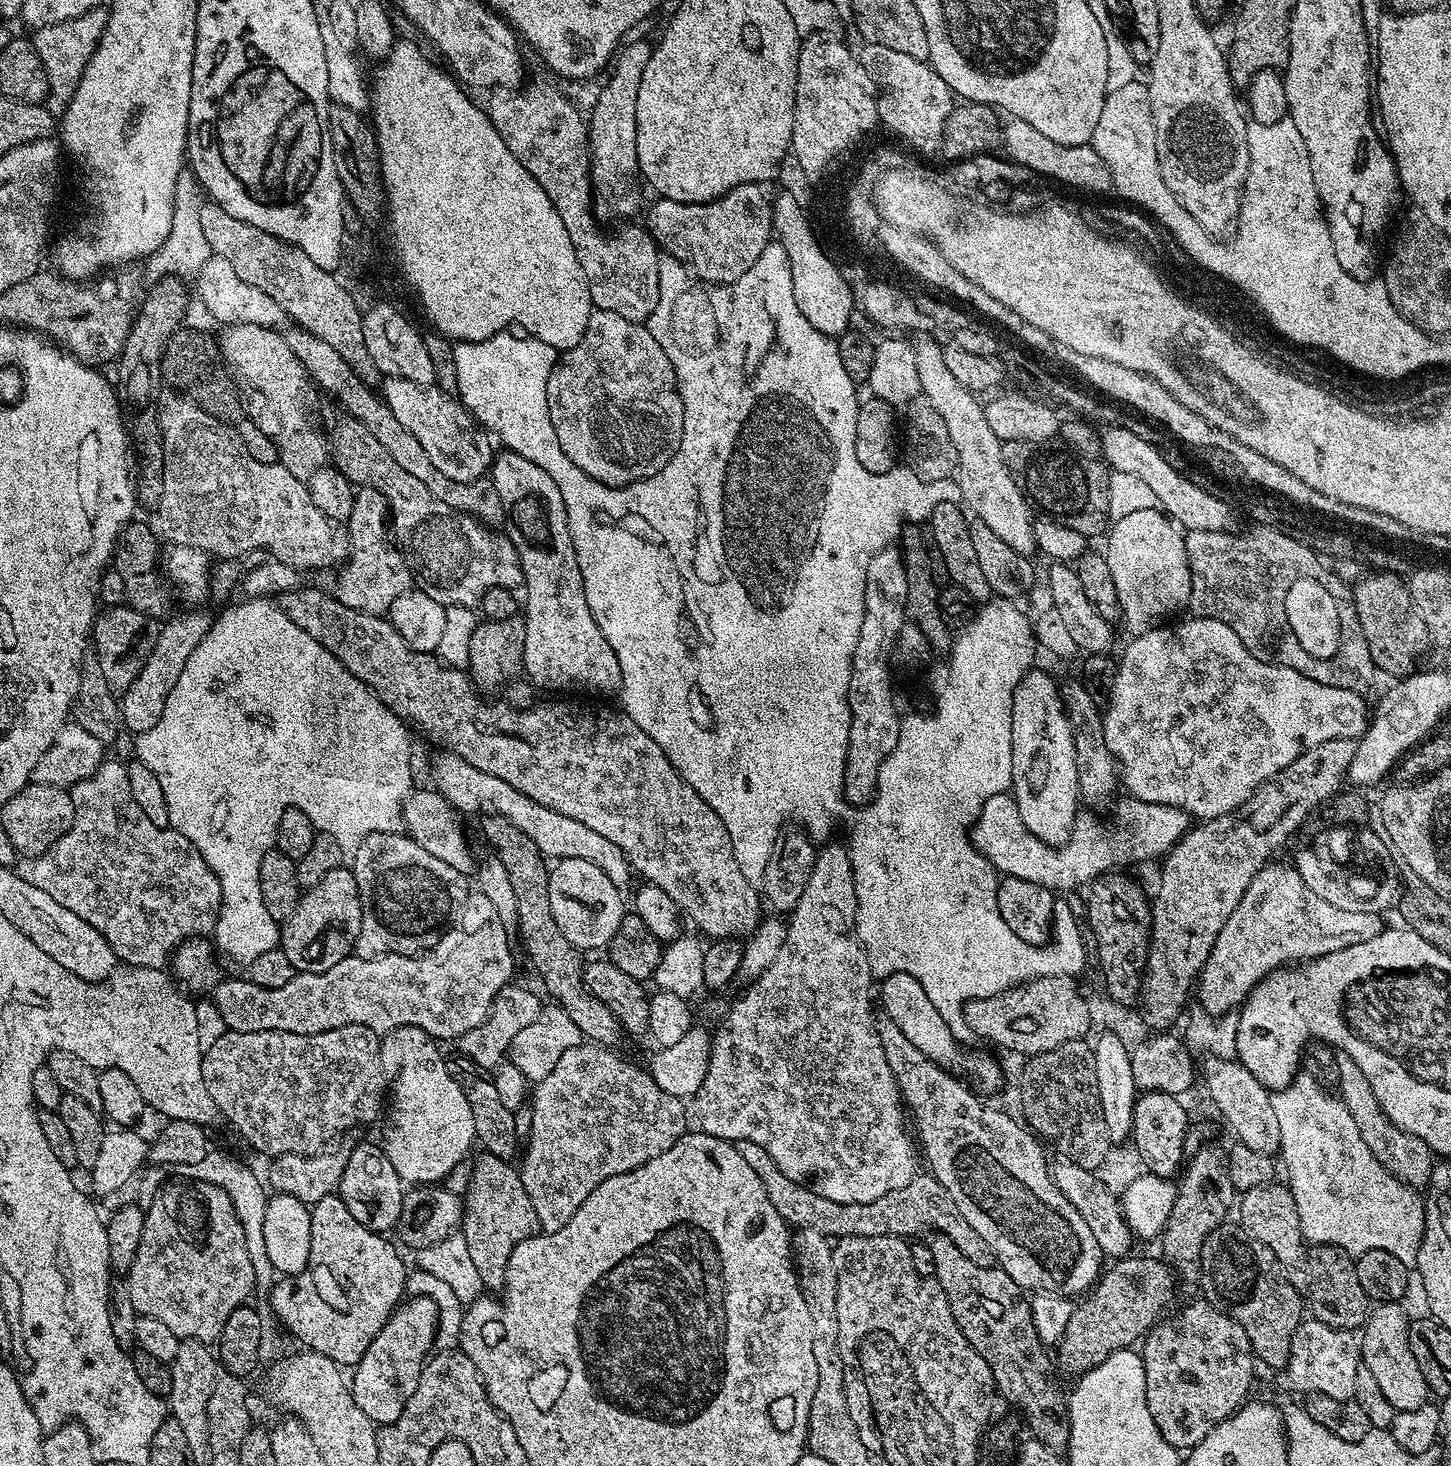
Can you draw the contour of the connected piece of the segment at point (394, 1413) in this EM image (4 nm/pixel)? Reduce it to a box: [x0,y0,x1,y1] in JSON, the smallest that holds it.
[350,1296,440,1426]

